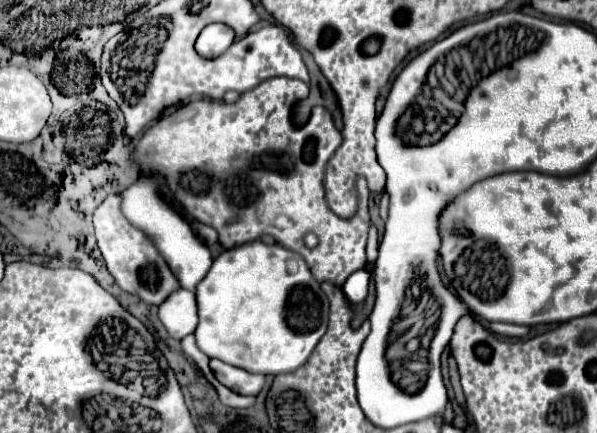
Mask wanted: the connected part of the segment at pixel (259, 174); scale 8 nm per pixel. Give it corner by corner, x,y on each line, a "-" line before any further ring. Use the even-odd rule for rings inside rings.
273,77
257,87
245,91
235,103
227,105
223,101
195,101
183,105
173,115
161,117
153,123
137,145
137,163
143,173
161,175
167,181
173,197
185,207
187,215
195,221
213,227
219,233
219,243
225,249
249,243
261,235
271,235
279,245
299,253
313,277
323,283
343,285
343,281
367,265
365,245
369,235
369,187
363,177
357,181
359,193
359,211
351,219
337,217
325,201
323,175
325,165
331,155
343,143
341,133
333,125
333,117
325,107
313,107
309,113
303,113
303,101
309,95
309,87
299,79
-
305,233
315,233
319,245
307,249
303,243

